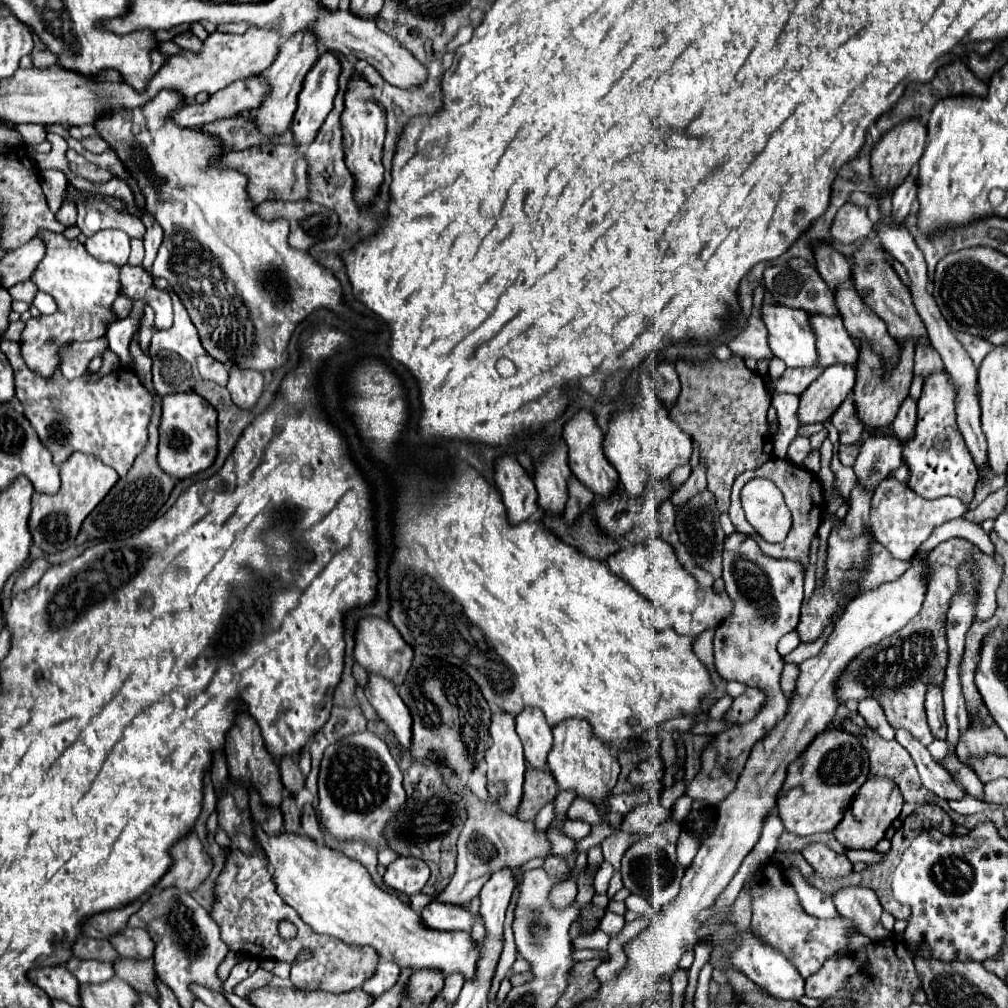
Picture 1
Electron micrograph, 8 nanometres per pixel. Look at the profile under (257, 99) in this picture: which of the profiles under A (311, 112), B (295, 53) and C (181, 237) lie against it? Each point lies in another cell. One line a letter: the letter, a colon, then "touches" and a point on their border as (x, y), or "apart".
A: apart
B: touches (268, 94)
C: touches (180, 124)

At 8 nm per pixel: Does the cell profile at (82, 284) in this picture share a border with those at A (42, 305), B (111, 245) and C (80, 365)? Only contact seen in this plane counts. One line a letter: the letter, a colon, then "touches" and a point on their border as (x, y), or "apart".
A: touches (53, 300)
B: touches (100, 260)
C: touches (74, 342)

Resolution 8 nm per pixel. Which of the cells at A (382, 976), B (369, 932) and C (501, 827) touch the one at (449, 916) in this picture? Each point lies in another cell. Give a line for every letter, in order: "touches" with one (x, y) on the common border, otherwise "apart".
A: apart
B: touches (439, 930)
C: touches (448, 903)

